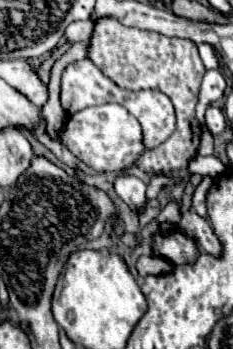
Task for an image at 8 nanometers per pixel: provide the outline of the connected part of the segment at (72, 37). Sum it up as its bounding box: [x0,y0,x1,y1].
[65,20,93,42]

